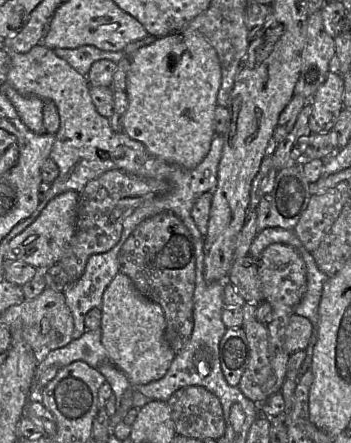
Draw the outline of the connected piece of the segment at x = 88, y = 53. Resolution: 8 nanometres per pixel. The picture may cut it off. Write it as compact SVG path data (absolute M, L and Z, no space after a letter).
M91 45L80 46L76 49L56 48L54 51L58 57L67 61L85 77L87 77L94 62L107 59L117 63L126 56L124 51L104 51Z

